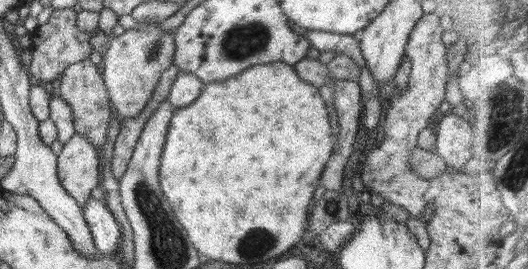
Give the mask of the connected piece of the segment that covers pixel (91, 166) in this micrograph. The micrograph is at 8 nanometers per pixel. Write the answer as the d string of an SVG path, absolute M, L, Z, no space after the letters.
M74 134L63 145L61 153L57 156L57 177L64 190L84 207L86 200L91 197L94 188L101 185L102 181L102 156L96 152L92 142L82 134Z

